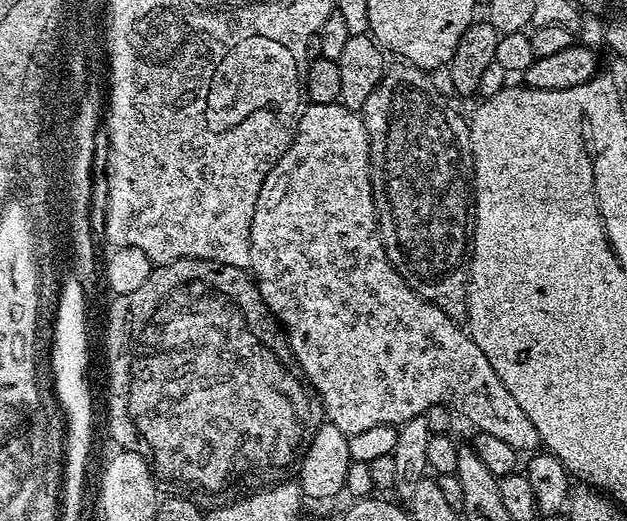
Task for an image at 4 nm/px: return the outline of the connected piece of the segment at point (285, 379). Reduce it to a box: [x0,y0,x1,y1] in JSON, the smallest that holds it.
[106,259,324,491]

